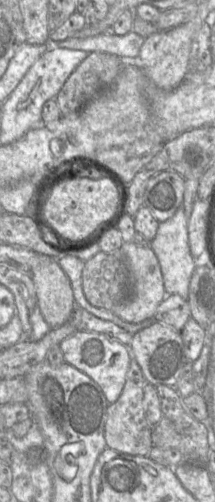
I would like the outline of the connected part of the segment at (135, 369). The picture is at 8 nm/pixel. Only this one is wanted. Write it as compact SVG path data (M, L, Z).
M130 345L126 346L129 351L130 365L120 397L116 402L109 404L107 408L104 430L105 441L108 448L117 452L133 456L148 456L149 451L153 447L152 431L154 426L148 422L143 409L143 389L147 381Z

